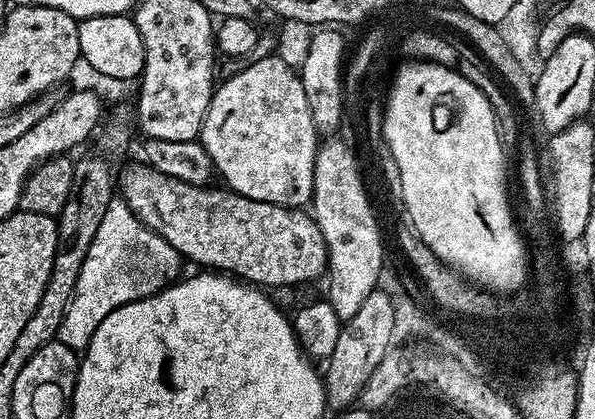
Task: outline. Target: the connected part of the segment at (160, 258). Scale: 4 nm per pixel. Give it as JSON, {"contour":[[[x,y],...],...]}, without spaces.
{"contour":[[[121,199],[108,203],[101,234],[94,240],[93,252],[106,253],[106,265],[102,261],[90,259],[80,268],[79,279],[76,280],[75,290],[56,338],[75,351],[85,351],[90,346],[92,335],[96,335],[96,327],[100,327],[100,323],[104,323],[104,319],[108,319],[116,307],[124,307],[139,301],[141,297],[151,297],[179,280],[183,272],[182,254],[172,247],[172,243],[168,243],[168,239],[140,223],[128,203]]]}

